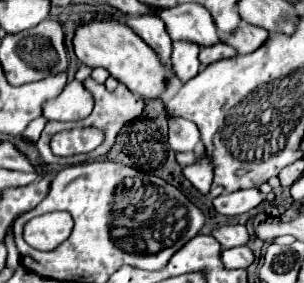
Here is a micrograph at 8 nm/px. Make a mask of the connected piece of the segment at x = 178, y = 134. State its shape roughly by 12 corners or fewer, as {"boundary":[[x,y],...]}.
{"boundary":[[168,115],[168,143],[174,151],[194,151],[198,127]]}

